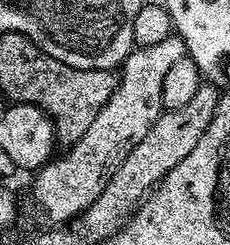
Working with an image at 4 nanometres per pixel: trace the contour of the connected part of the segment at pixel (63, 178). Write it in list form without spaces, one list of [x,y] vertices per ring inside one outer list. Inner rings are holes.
[[[173,33],[168,35],[166,40],[158,41],[157,45],[133,48],[131,54],[124,59],[114,93],[110,95],[106,105],[99,110],[98,117],[94,117],[94,122],[86,128],[86,133],[82,133],[82,137],[78,137],[78,141],[65,150],[68,152],[61,159],[53,158],[35,172],[33,179],[36,180],[32,183],[32,195],[36,198],[41,213],[52,222],[49,224],[67,224],[83,215],[84,210],[94,201],[98,201],[102,189],[106,189],[106,185],[110,181],[110,177],[114,177],[118,165],[122,165],[122,161],[126,161],[126,157],[130,157],[134,145],[138,145],[138,141],[142,141],[142,137],[146,137],[146,133],[150,133],[156,118],[163,114],[162,84],[171,66],[186,56],[185,42],[179,35]]]

